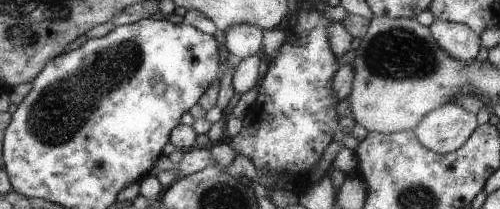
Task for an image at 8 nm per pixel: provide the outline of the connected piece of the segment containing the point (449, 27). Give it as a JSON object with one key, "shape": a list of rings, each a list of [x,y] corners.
{"shape":[[[434,19],[428,27],[438,46],[449,56],[462,62],[471,62],[471,59],[477,55],[479,37],[467,25]]]}

